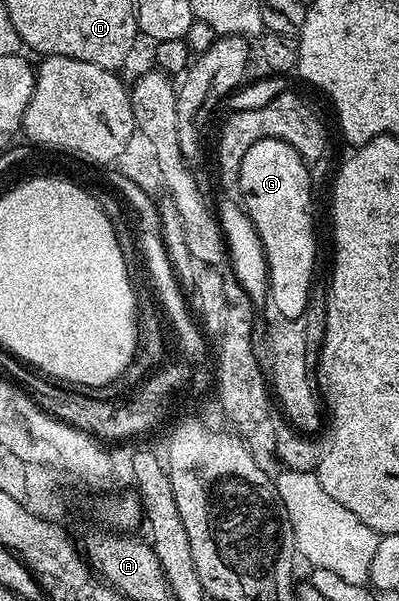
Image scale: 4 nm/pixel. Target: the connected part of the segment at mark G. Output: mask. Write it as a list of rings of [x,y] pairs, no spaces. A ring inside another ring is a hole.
[[[262,139],[257,145],[249,145],[245,157],[241,157],[238,194],[243,195],[241,206],[257,229],[263,252],[267,258],[267,282],[269,303],[282,314],[300,316],[309,302],[313,288],[311,278],[315,275],[315,215],[311,212],[311,175],[308,164],[289,145],[280,139]]]

